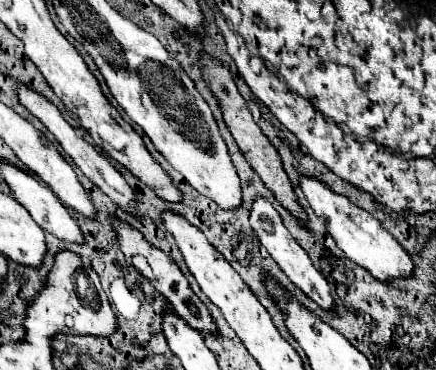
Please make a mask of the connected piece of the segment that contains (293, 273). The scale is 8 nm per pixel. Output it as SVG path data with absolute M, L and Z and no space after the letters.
M263 197L255 199L253 203L253 209L251 209L251 227L257 235L257 239L265 245L265 249L269 251L269 255L275 259L275 263L283 269L283 273L291 279L291 283L295 287L299 287L309 299L313 299L321 309L325 311L331 311L335 307L335 301L333 301L333 295L331 295L331 287L329 283L325 281L325 277L315 269L315 265L311 263L309 255L295 243L295 239L291 237L291 233L285 229L279 213L273 209L273 205L269 201L265 201Z

